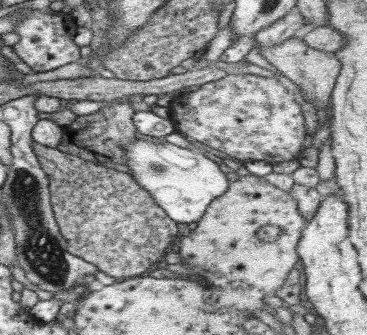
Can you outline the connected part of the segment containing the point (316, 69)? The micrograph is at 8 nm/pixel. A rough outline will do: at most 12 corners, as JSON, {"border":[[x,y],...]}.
{"border":[[299,34],[254,48],[282,80],[324,110],[340,69]]}

